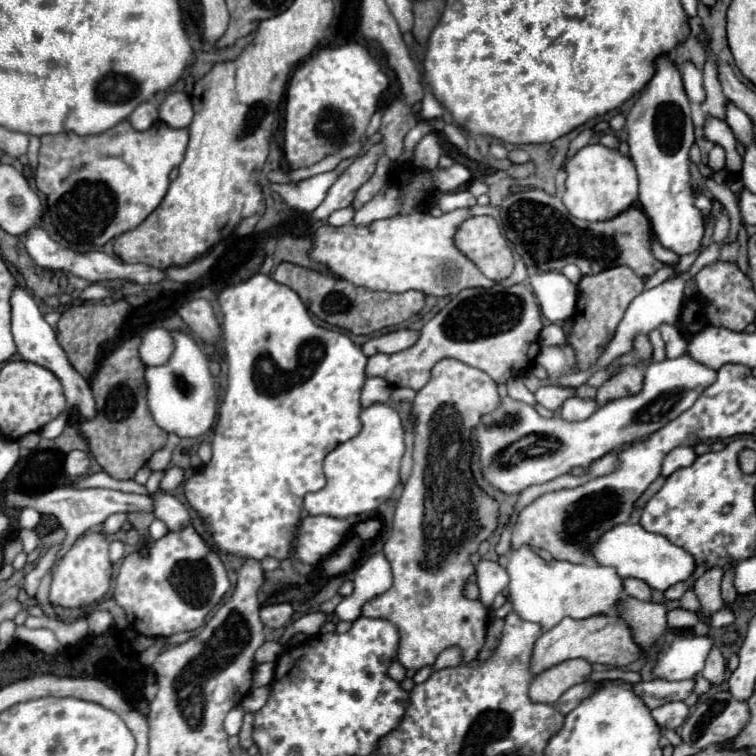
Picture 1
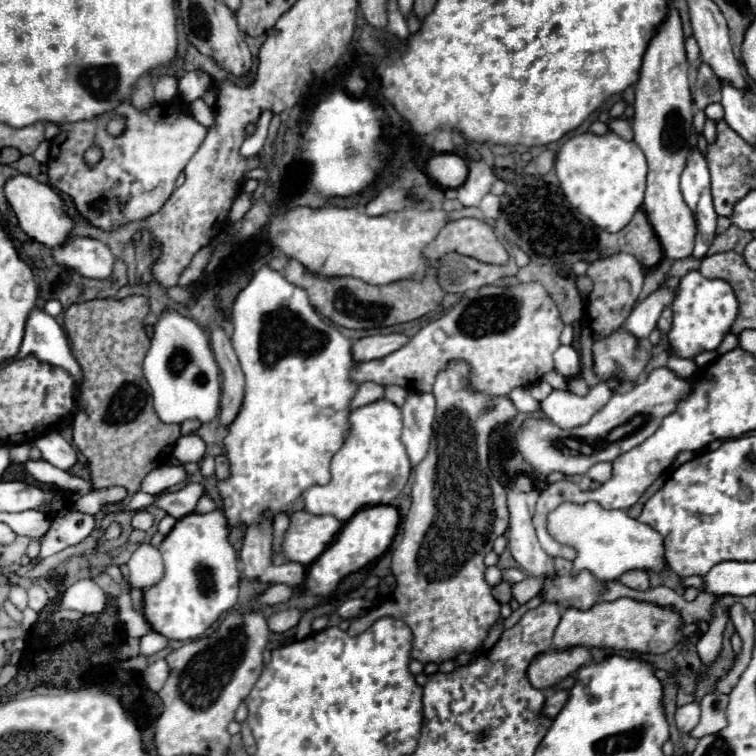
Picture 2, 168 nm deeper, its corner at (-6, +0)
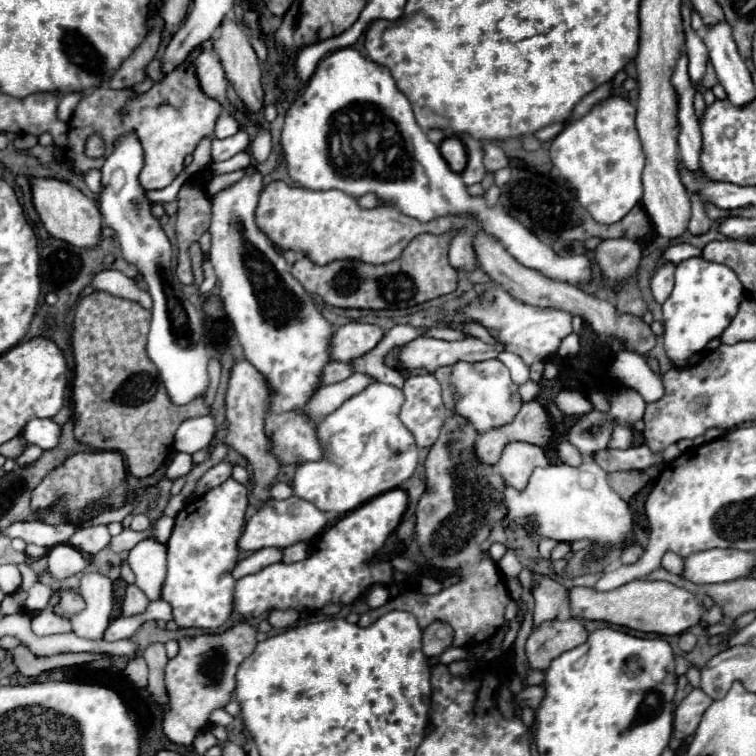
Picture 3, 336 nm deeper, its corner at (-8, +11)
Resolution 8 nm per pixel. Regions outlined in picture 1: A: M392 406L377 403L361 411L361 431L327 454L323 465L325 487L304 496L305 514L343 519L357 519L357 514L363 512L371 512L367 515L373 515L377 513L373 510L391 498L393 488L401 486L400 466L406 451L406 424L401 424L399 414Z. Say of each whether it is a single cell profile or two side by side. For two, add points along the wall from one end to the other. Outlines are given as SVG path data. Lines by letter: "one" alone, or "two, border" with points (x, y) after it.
A: one

